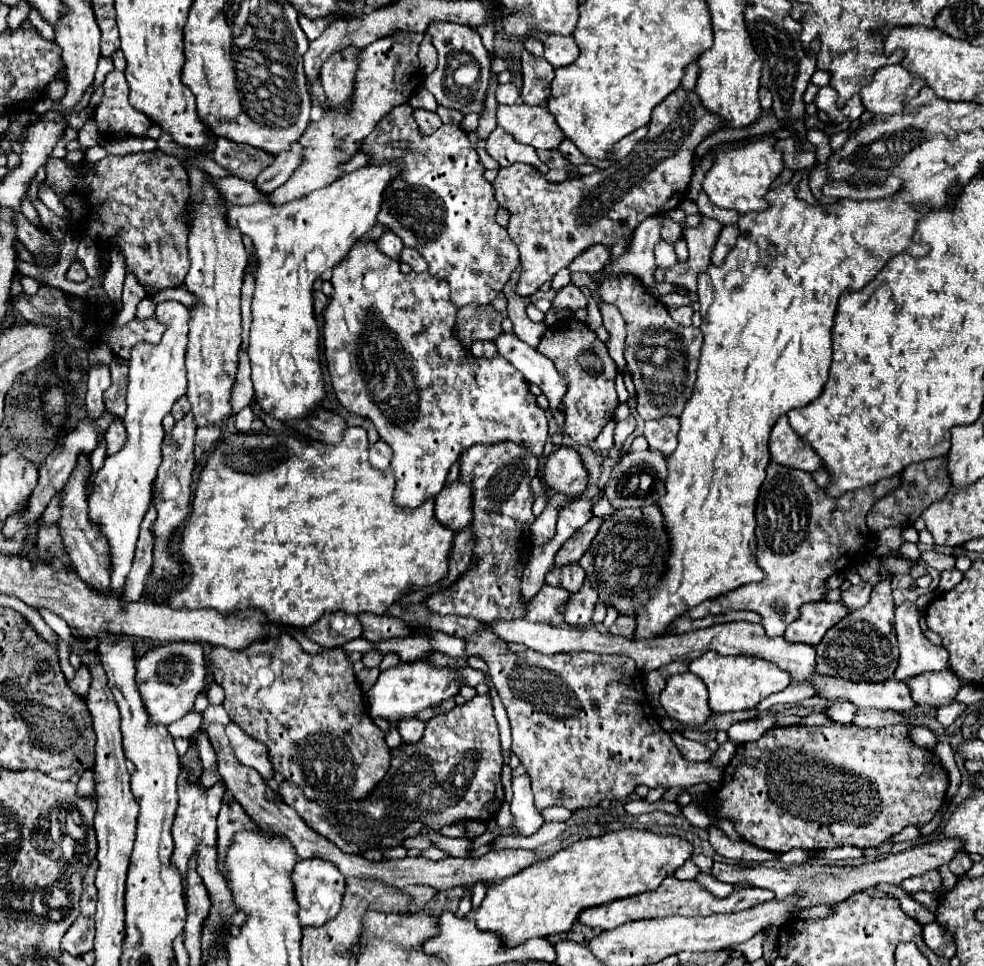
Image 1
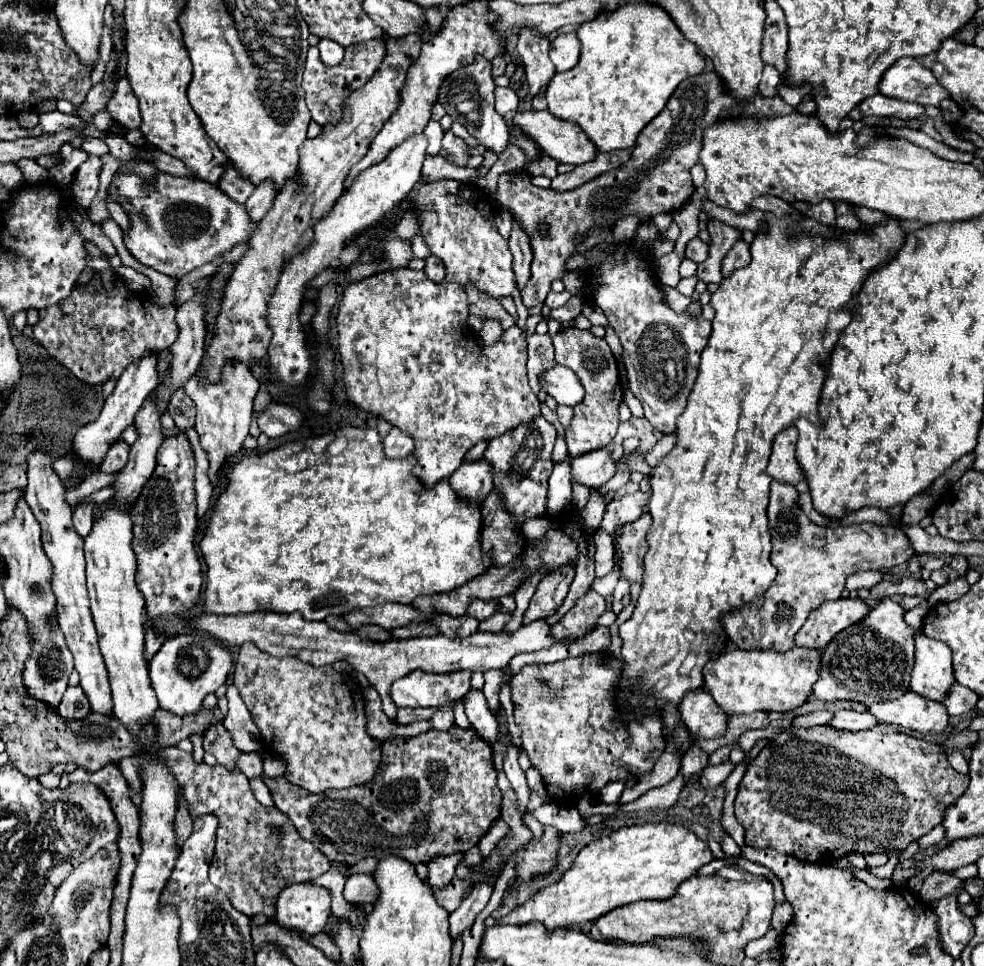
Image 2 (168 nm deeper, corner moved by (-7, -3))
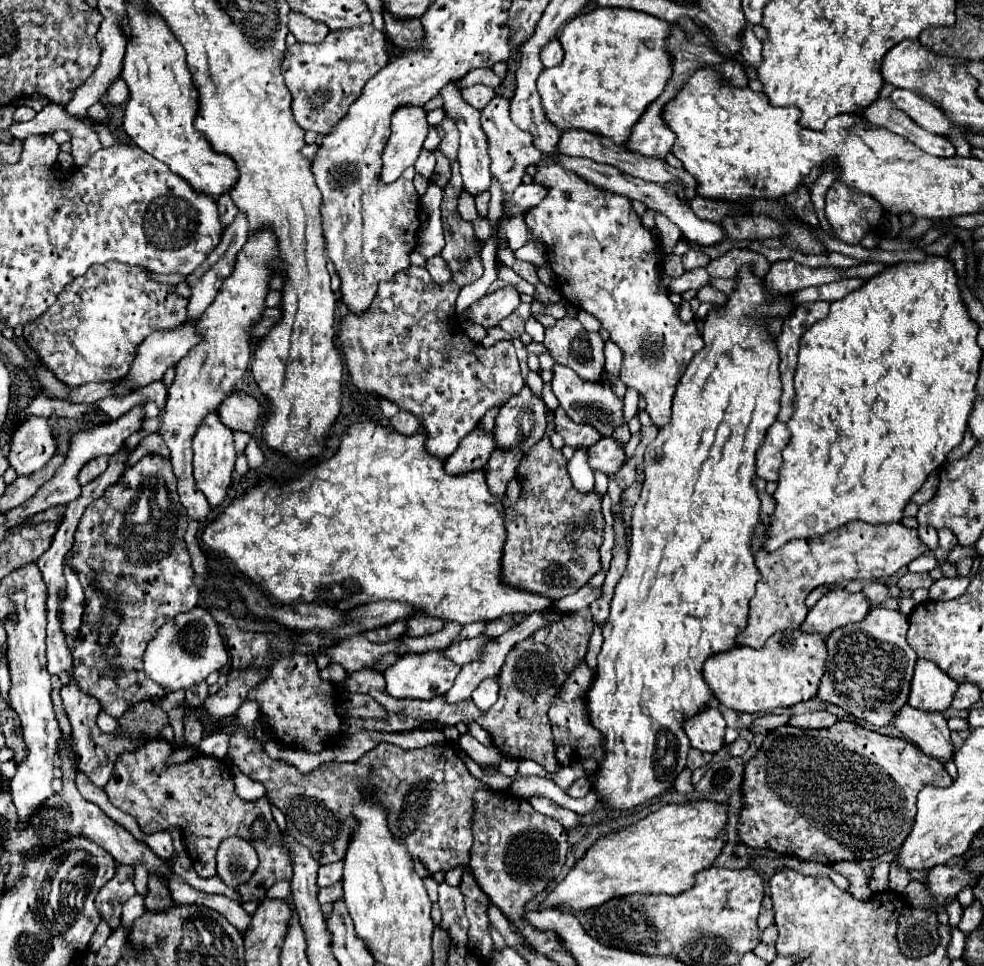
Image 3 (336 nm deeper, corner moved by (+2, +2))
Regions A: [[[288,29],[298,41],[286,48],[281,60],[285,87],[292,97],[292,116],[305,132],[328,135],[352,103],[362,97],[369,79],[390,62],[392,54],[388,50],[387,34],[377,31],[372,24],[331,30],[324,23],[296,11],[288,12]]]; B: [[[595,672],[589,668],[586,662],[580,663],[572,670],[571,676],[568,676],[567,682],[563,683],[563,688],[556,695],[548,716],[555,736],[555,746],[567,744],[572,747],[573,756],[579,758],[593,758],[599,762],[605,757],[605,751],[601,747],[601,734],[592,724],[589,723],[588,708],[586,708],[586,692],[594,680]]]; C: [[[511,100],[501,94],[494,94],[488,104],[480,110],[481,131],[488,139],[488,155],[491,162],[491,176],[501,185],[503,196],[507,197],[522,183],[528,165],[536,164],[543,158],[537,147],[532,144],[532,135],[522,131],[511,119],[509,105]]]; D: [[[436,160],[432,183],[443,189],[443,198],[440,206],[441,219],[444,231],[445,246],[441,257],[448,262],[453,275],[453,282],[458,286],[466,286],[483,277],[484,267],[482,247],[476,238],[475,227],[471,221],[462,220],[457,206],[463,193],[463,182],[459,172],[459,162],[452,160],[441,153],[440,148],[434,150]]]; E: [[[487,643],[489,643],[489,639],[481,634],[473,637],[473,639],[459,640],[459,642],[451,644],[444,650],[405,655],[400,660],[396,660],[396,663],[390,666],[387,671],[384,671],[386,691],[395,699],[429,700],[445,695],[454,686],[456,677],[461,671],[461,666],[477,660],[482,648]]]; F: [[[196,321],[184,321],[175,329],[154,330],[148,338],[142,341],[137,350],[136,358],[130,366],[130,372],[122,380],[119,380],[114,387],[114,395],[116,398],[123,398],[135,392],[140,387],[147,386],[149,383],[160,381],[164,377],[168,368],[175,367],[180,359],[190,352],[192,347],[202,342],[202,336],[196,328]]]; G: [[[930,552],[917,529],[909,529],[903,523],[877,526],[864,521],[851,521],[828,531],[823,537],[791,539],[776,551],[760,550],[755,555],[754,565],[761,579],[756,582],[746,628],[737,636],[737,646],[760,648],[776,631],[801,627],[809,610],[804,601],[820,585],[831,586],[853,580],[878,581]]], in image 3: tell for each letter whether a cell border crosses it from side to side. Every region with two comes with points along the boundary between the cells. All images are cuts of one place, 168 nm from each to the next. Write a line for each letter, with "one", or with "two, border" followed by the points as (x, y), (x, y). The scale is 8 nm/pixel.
A: two, border (331, 30), (319, 42), (298, 42)
B: one
C: one
D: two, border (453, 160), (450, 165), (451, 176), (443, 189)
E: two, border (440, 652), (450, 659), (460, 666)
F: one
G: one

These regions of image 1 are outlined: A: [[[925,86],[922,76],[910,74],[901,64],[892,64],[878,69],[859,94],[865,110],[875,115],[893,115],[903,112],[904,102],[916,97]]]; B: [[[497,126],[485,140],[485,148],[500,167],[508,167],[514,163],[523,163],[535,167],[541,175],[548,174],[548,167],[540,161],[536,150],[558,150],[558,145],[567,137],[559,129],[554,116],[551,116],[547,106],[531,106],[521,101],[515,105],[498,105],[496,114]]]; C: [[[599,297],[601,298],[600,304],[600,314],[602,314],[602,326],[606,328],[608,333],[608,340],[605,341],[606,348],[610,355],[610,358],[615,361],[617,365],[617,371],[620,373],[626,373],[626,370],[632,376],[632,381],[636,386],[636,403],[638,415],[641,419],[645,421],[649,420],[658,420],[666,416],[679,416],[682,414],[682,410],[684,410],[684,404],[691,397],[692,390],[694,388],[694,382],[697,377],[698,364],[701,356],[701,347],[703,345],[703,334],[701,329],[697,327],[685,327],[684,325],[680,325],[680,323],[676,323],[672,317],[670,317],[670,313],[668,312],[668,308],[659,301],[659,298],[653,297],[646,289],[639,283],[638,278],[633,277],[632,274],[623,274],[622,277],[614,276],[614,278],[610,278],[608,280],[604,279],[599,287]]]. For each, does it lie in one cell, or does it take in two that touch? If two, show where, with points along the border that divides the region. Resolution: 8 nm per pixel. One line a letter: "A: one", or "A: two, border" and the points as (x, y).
A: one
B: two, border (497, 126), (499, 125), (519, 142), (529, 144), (537, 149)
C: two, border (601, 301), (603, 300), (614, 305), (621, 314), (626, 333), (623, 358), (627, 369)

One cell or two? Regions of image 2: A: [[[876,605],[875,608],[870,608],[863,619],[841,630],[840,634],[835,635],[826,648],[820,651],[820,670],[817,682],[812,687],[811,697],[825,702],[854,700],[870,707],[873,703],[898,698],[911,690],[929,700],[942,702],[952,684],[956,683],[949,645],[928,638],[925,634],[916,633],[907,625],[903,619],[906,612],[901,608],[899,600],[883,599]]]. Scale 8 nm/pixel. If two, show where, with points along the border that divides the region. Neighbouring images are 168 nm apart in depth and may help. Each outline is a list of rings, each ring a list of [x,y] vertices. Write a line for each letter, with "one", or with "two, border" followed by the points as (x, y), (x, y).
A: two, border (916, 633), (913, 636), (913, 664), (908, 683), (910, 689)

